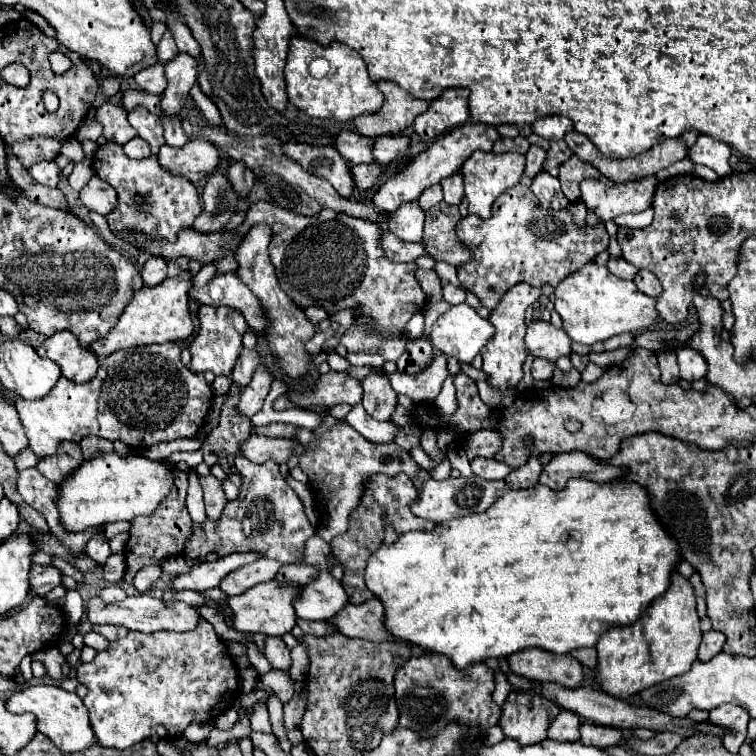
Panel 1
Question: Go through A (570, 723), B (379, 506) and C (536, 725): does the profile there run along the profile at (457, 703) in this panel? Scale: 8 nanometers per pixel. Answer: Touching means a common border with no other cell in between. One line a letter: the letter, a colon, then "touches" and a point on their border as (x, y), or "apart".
A: apart
B: apart
C: touches (499, 715)

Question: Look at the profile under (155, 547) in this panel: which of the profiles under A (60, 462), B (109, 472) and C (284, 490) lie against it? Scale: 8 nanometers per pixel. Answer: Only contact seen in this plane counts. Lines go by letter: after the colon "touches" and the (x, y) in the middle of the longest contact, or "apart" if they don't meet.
A: apart
B: touches (160, 502)
C: touches (189, 539)

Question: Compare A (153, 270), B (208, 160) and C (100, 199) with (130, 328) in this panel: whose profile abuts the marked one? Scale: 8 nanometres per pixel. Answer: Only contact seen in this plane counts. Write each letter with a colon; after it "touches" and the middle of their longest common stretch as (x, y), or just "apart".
A: touches (156, 284)
B: apart
C: apart

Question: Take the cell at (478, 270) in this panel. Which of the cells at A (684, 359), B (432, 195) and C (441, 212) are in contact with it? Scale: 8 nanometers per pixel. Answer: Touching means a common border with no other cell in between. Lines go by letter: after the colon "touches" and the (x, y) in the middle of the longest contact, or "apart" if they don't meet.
A: apart
B: apart
C: touches (465, 244)

